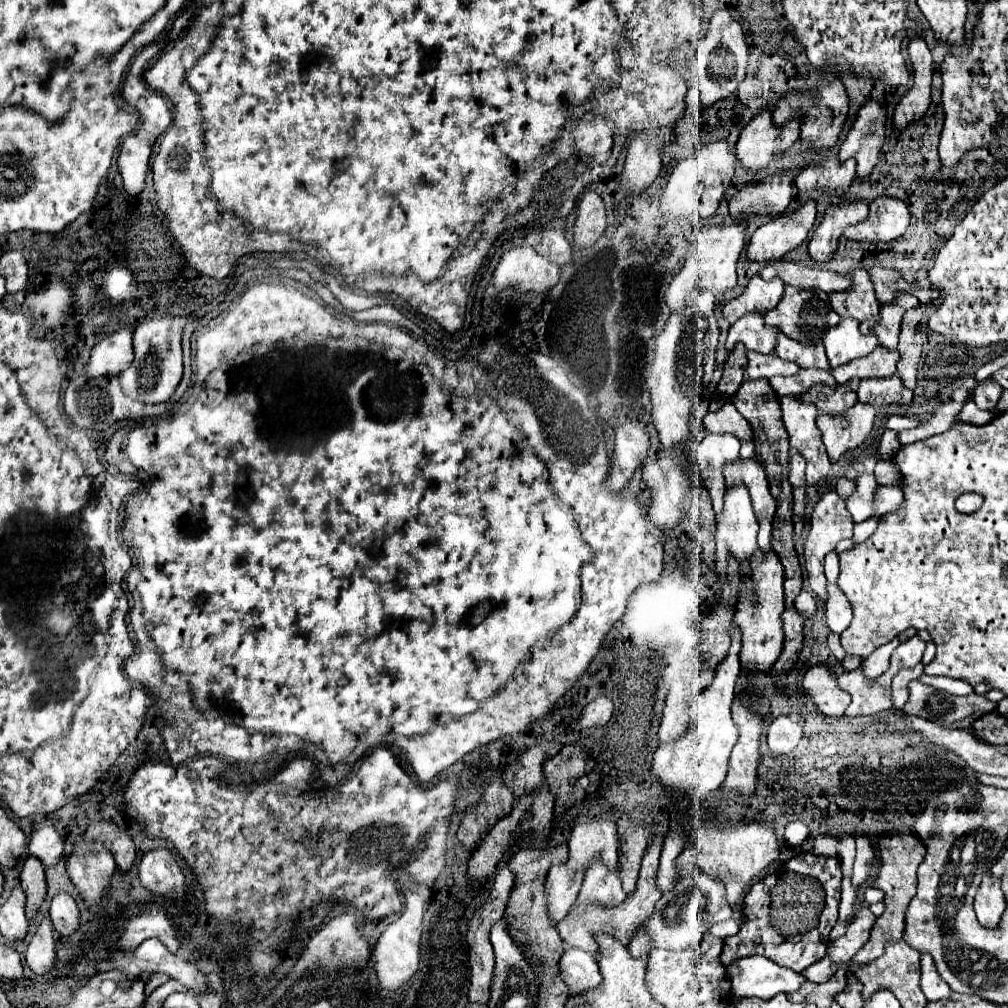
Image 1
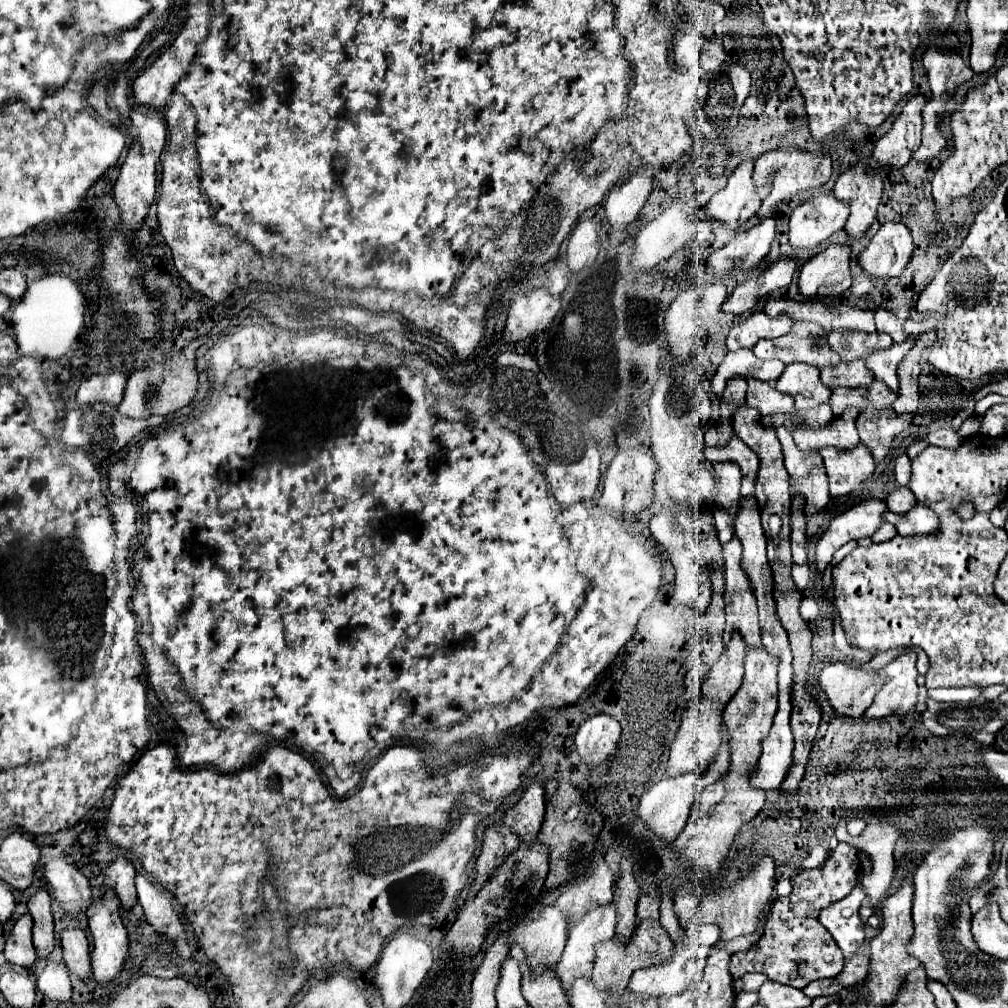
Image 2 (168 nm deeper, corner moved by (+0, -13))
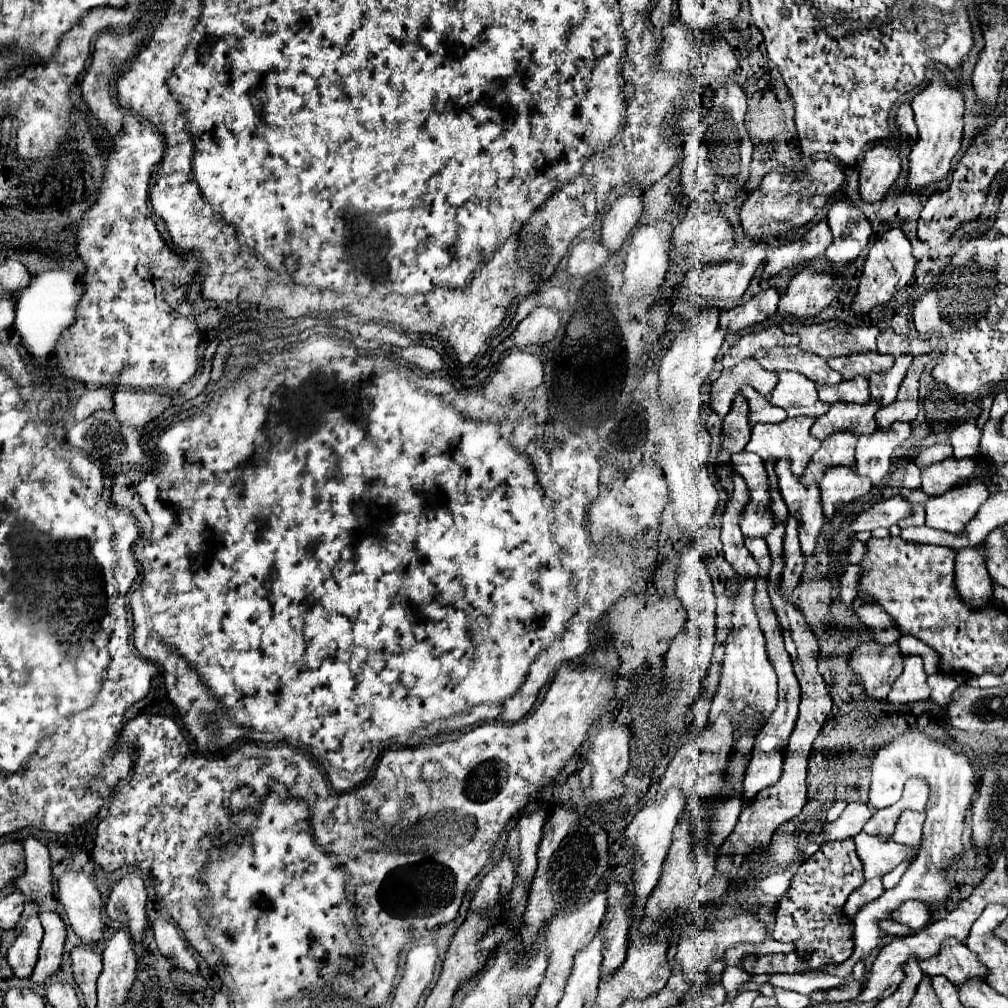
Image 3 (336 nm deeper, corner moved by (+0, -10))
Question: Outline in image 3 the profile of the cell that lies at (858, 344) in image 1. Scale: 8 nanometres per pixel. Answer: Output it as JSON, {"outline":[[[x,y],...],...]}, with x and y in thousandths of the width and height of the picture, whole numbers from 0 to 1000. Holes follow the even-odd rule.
{"outline":[[[858,374],[836,376],[832,382],[813,382],[813,396],[820,400],[860,400],[862,392],[862,378]]]}

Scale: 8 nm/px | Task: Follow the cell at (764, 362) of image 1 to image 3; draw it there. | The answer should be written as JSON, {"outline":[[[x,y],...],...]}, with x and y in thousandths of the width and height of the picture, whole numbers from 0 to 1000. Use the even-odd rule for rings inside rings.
{"outline":[[[737,382],[735,390],[739,392],[739,396],[743,400],[745,422],[749,422],[749,420],[773,420],[773,418],[781,416],[779,406],[773,406],[773,404],[765,402],[765,398],[757,390],[747,386],[745,382]]]}

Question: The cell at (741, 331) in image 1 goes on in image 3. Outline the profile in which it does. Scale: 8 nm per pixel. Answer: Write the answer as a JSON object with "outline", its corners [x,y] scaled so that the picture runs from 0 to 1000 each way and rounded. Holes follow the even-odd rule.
{"outline":[[[747,354],[737,356],[725,366],[717,366],[713,376],[705,382],[705,406],[713,412],[721,412],[725,406],[727,394],[735,388],[737,382],[747,382],[753,390],[763,392],[771,382],[771,368],[757,366]]]}

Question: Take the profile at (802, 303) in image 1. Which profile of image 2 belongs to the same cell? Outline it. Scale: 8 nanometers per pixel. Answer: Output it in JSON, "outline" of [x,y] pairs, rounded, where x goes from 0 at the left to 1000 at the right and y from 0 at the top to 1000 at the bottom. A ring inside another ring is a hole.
{"outline":[[[787,319],[787,325],[783,331],[759,339],[753,337],[747,343],[747,349],[753,357],[775,357],[777,361],[803,361],[809,365],[820,365],[832,361],[832,353],[822,345],[820,331],[813,321],[805,319]]]}

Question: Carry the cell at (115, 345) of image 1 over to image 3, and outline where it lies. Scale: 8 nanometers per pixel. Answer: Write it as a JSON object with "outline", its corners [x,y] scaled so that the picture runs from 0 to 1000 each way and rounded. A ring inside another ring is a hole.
{"outline":[[[88,386],[82,390],[74,402],[74,414],[82,416],[92,408],[110,408],[112,406],[112,388],[110,386]]]}

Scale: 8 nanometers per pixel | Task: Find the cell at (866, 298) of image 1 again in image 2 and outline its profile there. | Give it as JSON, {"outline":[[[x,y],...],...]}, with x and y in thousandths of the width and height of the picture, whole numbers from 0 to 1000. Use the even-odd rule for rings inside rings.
{"outline":[[[828,327],[822,331],[824,347],[828,347],[834,359],[844,359],[850,355],[860,355],[864,349],[884,345],[886,337],[880,331],[860,331],[860,329],[842,329],[842,327]]]}

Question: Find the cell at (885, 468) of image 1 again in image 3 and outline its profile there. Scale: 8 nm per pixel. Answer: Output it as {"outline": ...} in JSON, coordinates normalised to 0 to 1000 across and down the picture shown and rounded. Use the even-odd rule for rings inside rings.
{"outline":[[[963,475],[957,481],[943,485],[936,493],[922,493],[914,487],[902,487],[898,497],[915,499],[919,506],[918,520],[927,525],[938,525],[941,529],[955,527],[957,519],[967,511],[969,503],[981,493],[979,481]]]}

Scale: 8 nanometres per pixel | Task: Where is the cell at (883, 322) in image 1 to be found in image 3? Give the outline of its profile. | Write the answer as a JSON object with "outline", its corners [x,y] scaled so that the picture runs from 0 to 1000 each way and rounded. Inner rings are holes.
{"outline":[[[872,368],[872,370],[864,370],[862,374],[862,386],[864,386],[864,394],[872,394],[876,402],[882,402],[888,398],[890,394],[890,386],[896,378],[896,372],[884,372],[884,368]]]}

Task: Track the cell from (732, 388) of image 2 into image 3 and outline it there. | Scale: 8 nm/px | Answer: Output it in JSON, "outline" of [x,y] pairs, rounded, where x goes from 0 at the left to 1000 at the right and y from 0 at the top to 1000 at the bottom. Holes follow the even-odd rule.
{"outline":[[[733,390],[727,396],[725,408],[717,416],[715,445],[719,449],[735,447],[743,439],[743,432],[745,432],[745,422],[741,416],[741,400],[739,400],[739,394]]]}

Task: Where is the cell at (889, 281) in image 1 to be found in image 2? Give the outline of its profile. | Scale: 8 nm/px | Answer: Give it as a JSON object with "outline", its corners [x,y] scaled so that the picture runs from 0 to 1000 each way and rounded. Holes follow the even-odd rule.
{"outline":[[[872,306],[870,312],[868,312],[868,319],[870,319],[870,329],[882,331],[888,341],[892,341],[896,337],[902,337],[900,329],[898,329],[898,319],[892,317],[888,312]]]}

